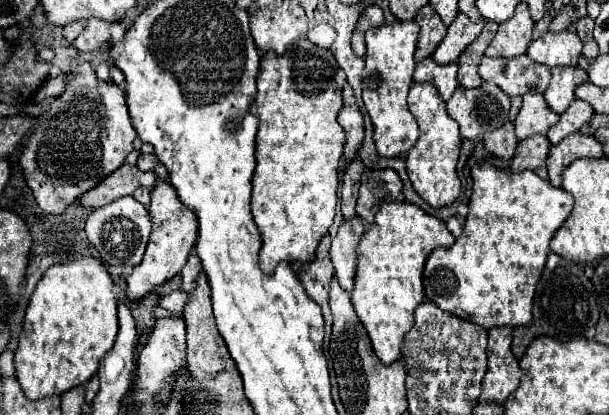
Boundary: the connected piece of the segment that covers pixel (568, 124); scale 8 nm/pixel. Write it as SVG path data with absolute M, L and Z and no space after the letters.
M575 98L575 100L569 104L569 108L561 114L559 122L549 128L547 140L549 140L551 144L557 144L557 142L563 140L567 134L577 132L585 122L589 122L591 116L593 116L591 104L587 104L587 102Z

